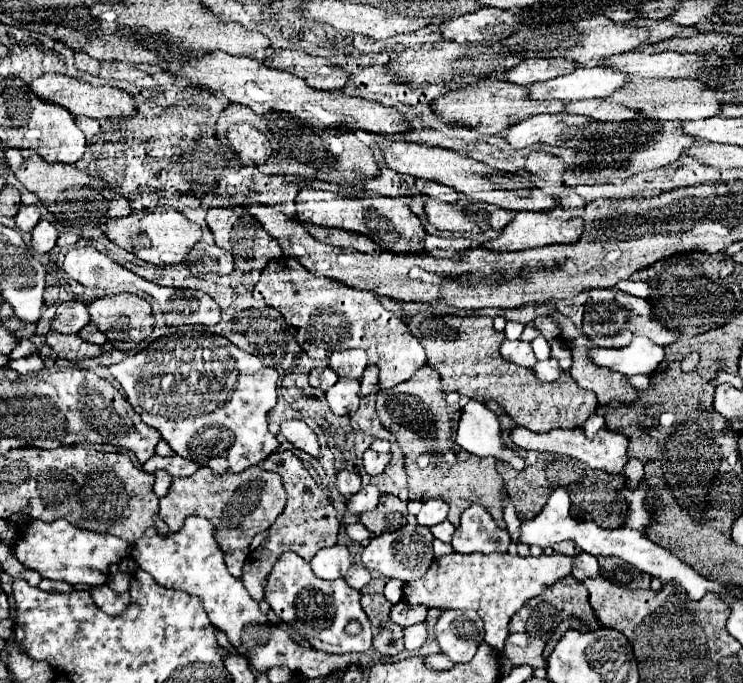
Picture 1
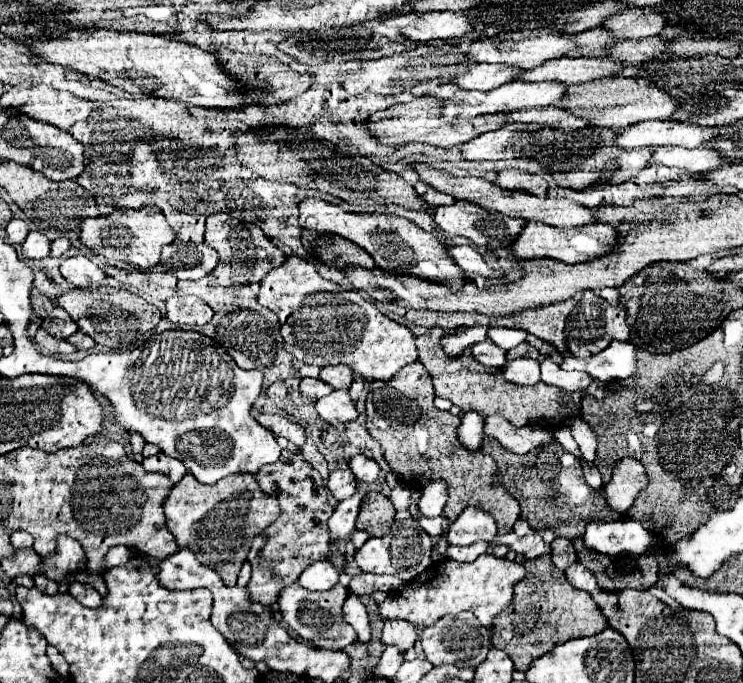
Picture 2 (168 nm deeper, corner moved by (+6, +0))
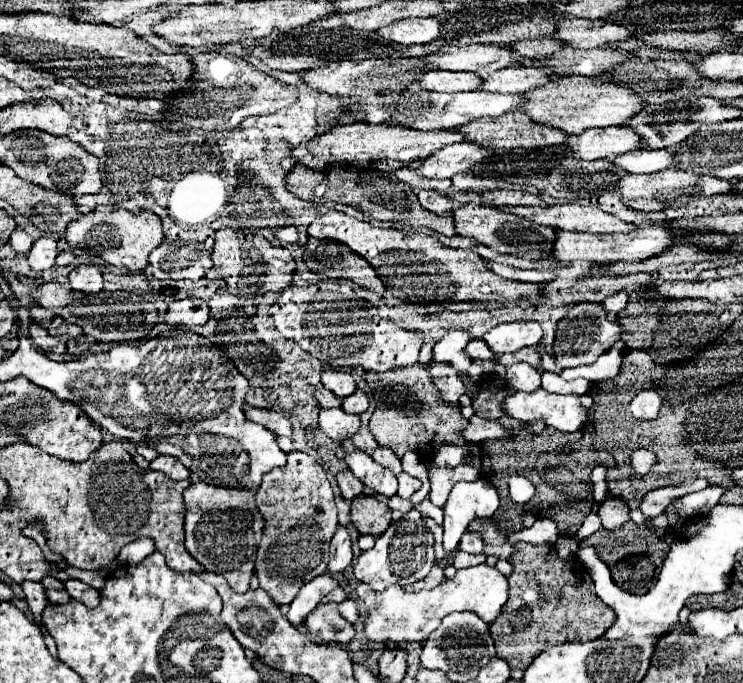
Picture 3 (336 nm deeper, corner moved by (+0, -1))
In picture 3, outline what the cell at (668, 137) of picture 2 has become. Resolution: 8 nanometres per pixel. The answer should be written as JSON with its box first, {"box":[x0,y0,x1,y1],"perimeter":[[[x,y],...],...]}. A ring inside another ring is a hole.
{"box":[567,126,641,160],"perimeter":[[[609,126],[609,128],[591,128],[583,132],[577,140],[567,140],[575,158],[597,160],[597,158],[615,158],[625,152],[641,150],[641,138],[629,130],[629,126]]]}

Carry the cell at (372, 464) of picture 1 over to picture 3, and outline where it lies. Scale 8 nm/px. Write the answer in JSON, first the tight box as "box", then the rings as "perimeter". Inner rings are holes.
{"box":[345,450,397,496],"perimeter":[[[355,450],[351,454],[345,454],[345,462],[347,462],[349,470],[365,486],[373,488],[375,492],[379,492],[383,496],[393,496],[397,492],[397,478],[389,470],[379,466],[367,452]]]}

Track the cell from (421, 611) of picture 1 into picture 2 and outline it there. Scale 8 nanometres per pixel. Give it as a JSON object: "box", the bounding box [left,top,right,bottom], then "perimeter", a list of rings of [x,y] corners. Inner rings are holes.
{"box":[381,621,417,653],"perimeter":[[[385,621],[381,643],[383,645],[395,645],[399,653],[407,653],[417,639],[417,631],[413,625],[407,625],[407,621]]]}

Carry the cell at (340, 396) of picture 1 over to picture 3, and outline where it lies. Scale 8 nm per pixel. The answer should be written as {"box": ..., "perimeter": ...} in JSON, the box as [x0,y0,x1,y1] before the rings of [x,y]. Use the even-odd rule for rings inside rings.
{"box":[319,408,361,444],"perimeter":[[[329,408],[319,412],[319,426],[329,438],[341,444],[359,430],[361,420],[357,414],[347,414],[343,408]]]}

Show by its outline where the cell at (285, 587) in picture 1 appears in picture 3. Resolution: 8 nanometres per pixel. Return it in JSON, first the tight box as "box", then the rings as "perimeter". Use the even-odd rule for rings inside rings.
{"box":[305,602,355,644],"perimeter":[[[335,602],[319,604],[313,612],[309,612],[305,620],[305,630],[313,634],[317,640],[327,644],[349,644],[355,636],[353,626],[339,614]]]}

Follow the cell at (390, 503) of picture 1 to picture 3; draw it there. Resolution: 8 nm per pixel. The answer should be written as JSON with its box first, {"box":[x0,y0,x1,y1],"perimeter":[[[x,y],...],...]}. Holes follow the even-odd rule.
{"box":[351,496,391,536],"perimeter":[[[359,496],[351,504],[351,522],[359,534],[379,536],[391,524],[391,508],[375,496]]]}

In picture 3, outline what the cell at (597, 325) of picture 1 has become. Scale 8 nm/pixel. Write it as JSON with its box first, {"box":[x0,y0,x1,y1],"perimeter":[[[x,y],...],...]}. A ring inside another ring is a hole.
{"box":[553,302,623,368],"perimeter":[[[597,302],[575,304],[575,308],[569,310],[569,314],[557,324],[557,336],[555,336],[555,346],[553,346],[555,360],[563,368],[579,366],[579,364],[593,364],[605,350],[609,350],[609,346],[621,340],[621,334],[623,334],[621,324],[611,320],[605,314],[603,304],[597,304]]]}

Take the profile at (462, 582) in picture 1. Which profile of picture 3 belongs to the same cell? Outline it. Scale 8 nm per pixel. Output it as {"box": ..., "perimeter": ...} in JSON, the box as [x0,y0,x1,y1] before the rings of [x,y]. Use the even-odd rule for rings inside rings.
{"box":[357,564,509,642],"perimeter":[[[479,564],[473,568],[457,570],[451,580],[441,582],[433,590],[421,592],[405,592],[401,586],[389,586],[385,592],[375,592],[365,584],[357,586],[357,596],[367,612],[365,618],[365,636],[373,642],[425,642],[429,634],[441,624],[441,620],[451,612],[475,612],[483,622],[491,624],[507,602],[509,586],[507,578],[487,564]]]}

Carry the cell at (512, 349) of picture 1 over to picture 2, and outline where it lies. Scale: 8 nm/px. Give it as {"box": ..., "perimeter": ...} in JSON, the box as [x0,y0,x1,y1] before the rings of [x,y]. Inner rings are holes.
{"box":[471,341,507,367],"perimeter":[[[481,341],[471,347],[471,355],[485,367],[503,367],[507,363],[505,351],[497,345],[491,345],[491,341]]]}

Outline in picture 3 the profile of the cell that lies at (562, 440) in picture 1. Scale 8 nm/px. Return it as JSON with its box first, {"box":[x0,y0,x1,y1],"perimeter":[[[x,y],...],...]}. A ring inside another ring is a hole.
{"box":[463,416,515,444],"perimeter":[[[471,416],[469,418],[469,426],[463,430],[463,438],[477,444],[477,442],[485,442],[485,440],[491,440],[491,438],[507,438],[507,440],[515,440],[511,430],[501,426],[499,422],[493,422],[493,420],[487,420],[487,418],[481,418],[481,416]]]}

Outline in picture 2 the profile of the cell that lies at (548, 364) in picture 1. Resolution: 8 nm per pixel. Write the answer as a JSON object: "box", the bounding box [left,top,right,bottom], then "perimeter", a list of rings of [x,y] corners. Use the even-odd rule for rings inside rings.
{"box":[503,359,539,385],"perimeter":[[[515,359],[507,361],[503,367],[503,375],[507,381],[515,385],[535,385],[539,383],[539,363],[537,359]]]}

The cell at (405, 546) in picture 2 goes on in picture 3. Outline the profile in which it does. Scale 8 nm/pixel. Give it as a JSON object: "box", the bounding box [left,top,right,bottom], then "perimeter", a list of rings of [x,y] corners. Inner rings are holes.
{"box":[353,510,433,592],"perimeter":[[[411,510],[399,520],[393,520],[391,526],[375,540],[375,546],[371,550],[361,552],[353,574],[359,582],[369,584],[375,592],[383,592],[393,584],[413,584],[423,580],[433,564],[433,534],[421,514],[417,510]]]}

